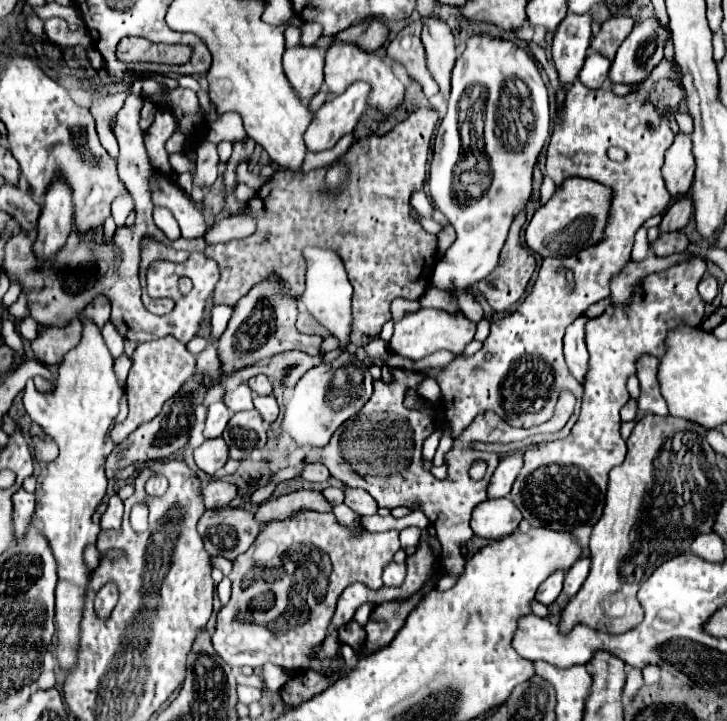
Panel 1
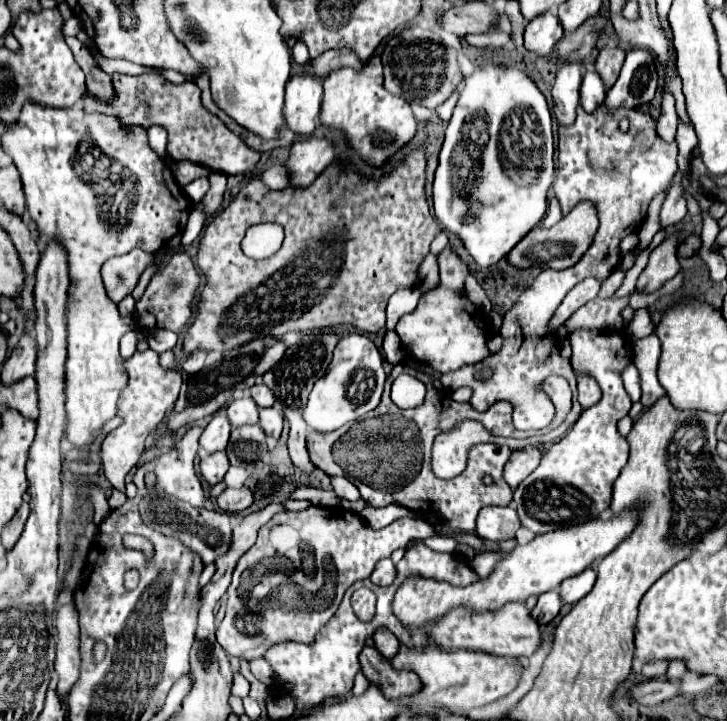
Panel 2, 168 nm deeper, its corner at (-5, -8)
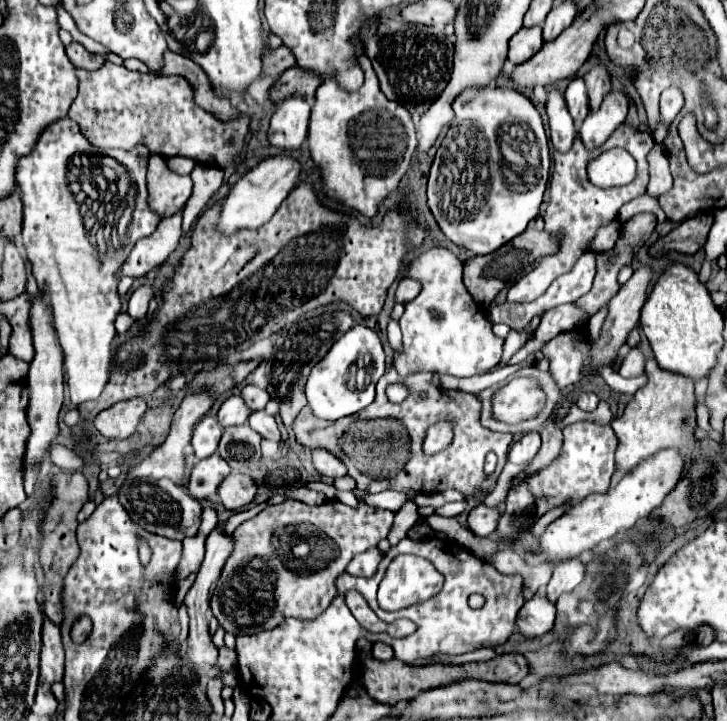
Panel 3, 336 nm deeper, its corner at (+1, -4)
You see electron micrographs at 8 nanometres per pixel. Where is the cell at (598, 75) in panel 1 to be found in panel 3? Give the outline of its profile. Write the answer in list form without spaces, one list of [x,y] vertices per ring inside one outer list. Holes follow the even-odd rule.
[[[575,78],[569,82],[565,90],[565,102],[569,106],[569,114],[573,116],[575,124],[581,124],[585,116],[589,114],[589,98],[587,98],[587,88],[581,78]]]

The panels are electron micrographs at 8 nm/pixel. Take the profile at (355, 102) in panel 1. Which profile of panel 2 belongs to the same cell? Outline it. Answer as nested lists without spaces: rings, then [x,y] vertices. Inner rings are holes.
[[[299,138],[291,148],[287,168],[293,176],[293,188],[309,186],[335,160],[335,144],[329,138]]]

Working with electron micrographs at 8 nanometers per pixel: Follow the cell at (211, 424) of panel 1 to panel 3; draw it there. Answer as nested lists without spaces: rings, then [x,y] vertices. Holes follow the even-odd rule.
[[[205,416],[193,430],[193,448],[195,448],[195,456],[197,458],[207,458],[217,450],[217,444],[221,440],[223,434],[223,426],[217,422],[215,416]]]

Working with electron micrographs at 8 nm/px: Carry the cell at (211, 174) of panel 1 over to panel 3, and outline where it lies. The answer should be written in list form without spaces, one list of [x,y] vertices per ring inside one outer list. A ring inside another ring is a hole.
[[[151,154],[147,166],[147,188],[149,208],[153,208],[161,218],[165,218],[185,208],[185,202],[191,196],[193,182],[189,176],[171,172],[165,158]]]

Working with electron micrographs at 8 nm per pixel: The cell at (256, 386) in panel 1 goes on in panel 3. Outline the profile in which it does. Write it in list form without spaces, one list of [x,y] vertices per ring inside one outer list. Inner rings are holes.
[[[247,384],[243,390],[241,390],[241,396],[245,400],[245,404],[251,408],[251,410],[263,410],[267,406],[267,402],[271,400],[269,394],[261,388],[257,388],[255,384]]]

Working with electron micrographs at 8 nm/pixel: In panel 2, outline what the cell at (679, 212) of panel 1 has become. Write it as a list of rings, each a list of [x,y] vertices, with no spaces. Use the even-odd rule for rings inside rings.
[[[679,228],[677,232],[671,232],[671,234],[667,234],[665,236],[665,240],[651,252],[651,256],[649,256],[649,264],[647,264],[647,268],[641,272],[641,276],[639,276],[639,280],[637,280],[637,290],[643,290],[643,292],[653,292],[653,290],[657,290],[657,288],[661,288],[663,286],[663,282],[667,282],[667,280],[671,280],[677,272],[679,272],[679,260],[677,260],[677,246],[679,246],[679,232],[681,232],[683,228]]]

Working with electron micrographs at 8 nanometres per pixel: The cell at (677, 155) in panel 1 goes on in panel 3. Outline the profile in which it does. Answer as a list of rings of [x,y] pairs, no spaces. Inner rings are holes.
[[[647,212],[629,218],[629,220],[623,222],[623,226],[621,226],[621,236],[619,236],[617,244],[615,244],[611,250],[599,252],[599,254],[595,256],[595,260],[597,260],[597,274],[595,274],[595,280],[593,280],[593,288],[591,288],[585,296],[581,296],[581,298],[575,302],[575,306],[579,306],[579,308],[585,310],[585,320],[581,320],[577,326],[571,328],[571,334],[577,336],[577,340],[585,340],[585,338],[587,338],[587,320],[589,320],[593,314],[597,314],[597,312],[603,308],[603,304],[609,302],[609,300],[615,296],[615,292],[621,288],[621,284],[617,282],[619,270],[621,270],[623,266],[629,266],[629,264],[633,262],[633,258],[635,258],[635,254],[639,252],[639,248],[641,248],[641,246],[649,240],[649,236],[653,234],[655,224],[657,224],[655,216],[653,216],[653,214],[647,214]]]

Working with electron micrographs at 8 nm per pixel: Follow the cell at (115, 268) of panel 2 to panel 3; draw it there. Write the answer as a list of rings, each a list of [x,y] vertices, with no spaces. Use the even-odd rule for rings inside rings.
[[[181,214],[163,218],[153,236],[141,238],[135,248],[131,250],[129,258],[119,270],[119,276],[133,276],[141,278],[149,270],[161,266],[165,258],[175,250],[181,238]]]

